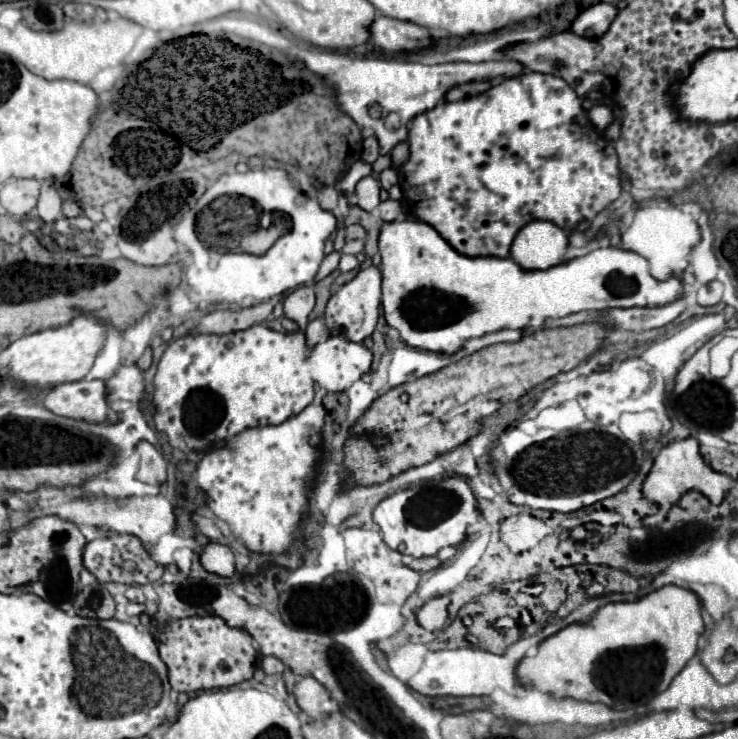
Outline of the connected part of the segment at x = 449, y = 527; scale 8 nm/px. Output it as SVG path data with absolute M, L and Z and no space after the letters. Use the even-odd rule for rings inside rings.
M460 476L422 482L414 488L400 490L384 498L374 510L374 522L380 526L386 546L414 558L434 556L440 548L460 544L466 536L466 528L478 522L478 518L474 494Z

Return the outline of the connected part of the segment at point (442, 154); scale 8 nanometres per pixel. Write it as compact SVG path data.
M526 72L526 74L520 74L516 78L508 78L508 80L498 82L490 90L486 90L478 96L470 96L470 98L464 98L458 102L440 102L440 104L436 104L436 108L424 112L412 120L408 142L410 142L410 158L398 170L404 202L412 208L412 214L416 220L432 224L432 228L436 228L436 232L440 232L440 236L444 236L444 240L448 240L448 244L452 244L452 248L456 248L456 252L460 252L464 256L508 258L510 244L512 244L514 236L528 222L548 220L562 230L572 230L578 222L592 220L610 202L614 202L622 192L622 176L620 176L620 168L618 168L618 156L614 150L614 142L610 142L600 132L596 136L596 132L590 126L586 112L582 108L582 100L558 76L548 76L548 74L540 74L540 72Z

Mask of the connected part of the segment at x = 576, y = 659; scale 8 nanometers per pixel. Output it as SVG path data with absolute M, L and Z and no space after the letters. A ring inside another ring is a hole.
M662 586L634 602L610 602L588 620L576 622L550 638L542 640L538 654L522 658L516 666L516 680L524 688L534 688L554 698L572 698L580 702L600 702L612 710L628 710L648 704L656 694L664 692L674 676L698 652L698 640L704 634L702 606L694 592L680 586Z

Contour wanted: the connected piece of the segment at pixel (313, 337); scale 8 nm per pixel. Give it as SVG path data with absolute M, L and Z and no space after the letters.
M322 318L312 320L312 322L306 326L304 336L306 336L306 346L308 346L308 350L312 350L318 342L324 342L326 336L328 336L328 330L326 330L324 320L322 320Z

